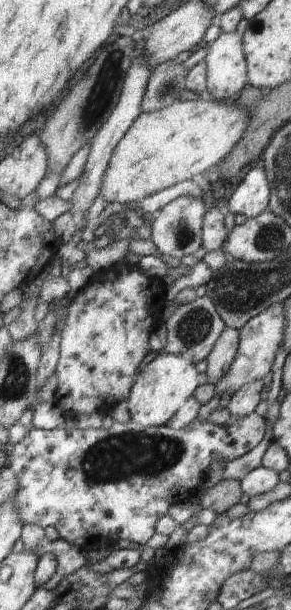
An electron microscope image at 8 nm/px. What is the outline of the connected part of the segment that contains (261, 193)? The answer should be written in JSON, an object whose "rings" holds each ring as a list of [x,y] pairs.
{"rings":[[[252,168],[231,193],[227,210],[251,218],[268,209],[269,187],[261,168]]]}

